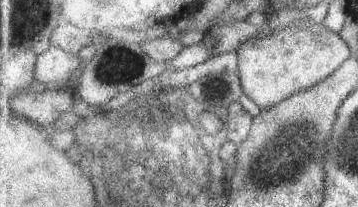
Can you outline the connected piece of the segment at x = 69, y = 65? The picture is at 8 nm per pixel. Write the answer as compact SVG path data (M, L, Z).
M49 48L39 56L37 64L37 80L41 82L39 87L44 88L46 84L69 80L83 66L83 61L80 56L64 48Z

